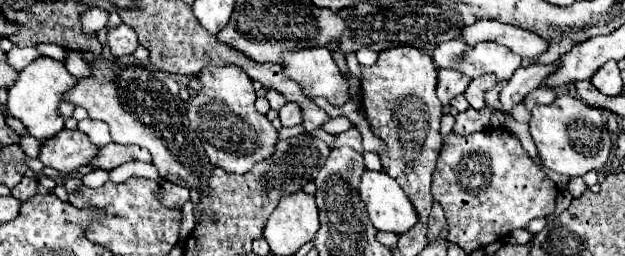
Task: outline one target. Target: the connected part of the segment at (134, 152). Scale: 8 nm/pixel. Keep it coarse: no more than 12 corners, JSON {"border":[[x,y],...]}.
{"border":[[108,143],[94,167],[112,171],[128,161],[152,163],[148,149]]}

